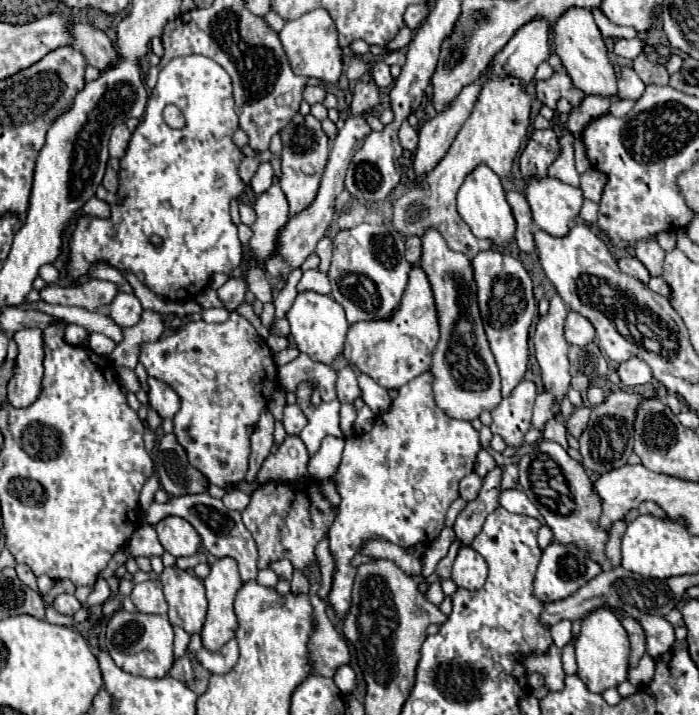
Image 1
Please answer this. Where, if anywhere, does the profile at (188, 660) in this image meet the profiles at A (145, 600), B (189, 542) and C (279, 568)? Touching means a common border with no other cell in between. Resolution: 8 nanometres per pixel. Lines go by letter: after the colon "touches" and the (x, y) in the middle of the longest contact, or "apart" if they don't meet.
A: apart
B: apart
C: apart

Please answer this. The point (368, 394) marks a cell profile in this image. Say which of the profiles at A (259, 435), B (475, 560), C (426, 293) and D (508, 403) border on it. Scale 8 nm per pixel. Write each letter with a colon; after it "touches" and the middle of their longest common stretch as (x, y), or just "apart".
A: apart
B: apart
C: touches (372, 378)
D: apart

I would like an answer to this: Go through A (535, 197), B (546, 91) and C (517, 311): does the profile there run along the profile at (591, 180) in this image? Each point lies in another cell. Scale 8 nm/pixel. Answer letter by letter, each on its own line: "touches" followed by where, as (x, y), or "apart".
A: touches (581, 192)
B: apart
C: apart

